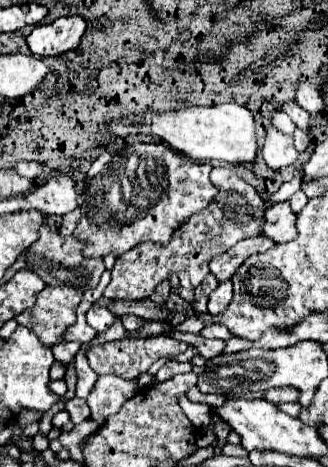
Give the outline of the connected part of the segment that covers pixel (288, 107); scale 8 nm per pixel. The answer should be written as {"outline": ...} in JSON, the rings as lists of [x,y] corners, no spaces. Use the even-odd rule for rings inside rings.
{"outline":[[[288,102],[288,104],[284,104],[282,110],[292,118],[292,122],[294,122],[298,128],[308,130],[308,126],[310,126],[310,114],[308,114],[306,110],[302,110],[296,102]]]}

